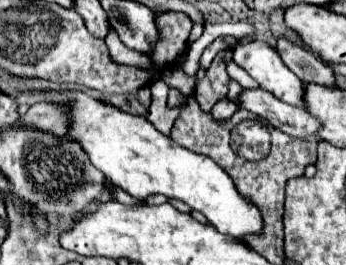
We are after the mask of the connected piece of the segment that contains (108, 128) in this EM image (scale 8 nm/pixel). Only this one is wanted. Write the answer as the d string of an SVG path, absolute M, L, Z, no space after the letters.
M42 91L38 95L50 101L68 103L72 119L70 137L76 137L76 141L84 145L92 165L96 165L110 179L110 183L122 187L132 197L146 199L148 195L162 193L166 197L180 199L192 209L204 213L220 233L232 235L236 239L262 233L264 221L260 209L256 209L256 203L244 199L238 193L232 177L210 157L176 145L146 117L116 111L116 107L108 107L80 91Z

